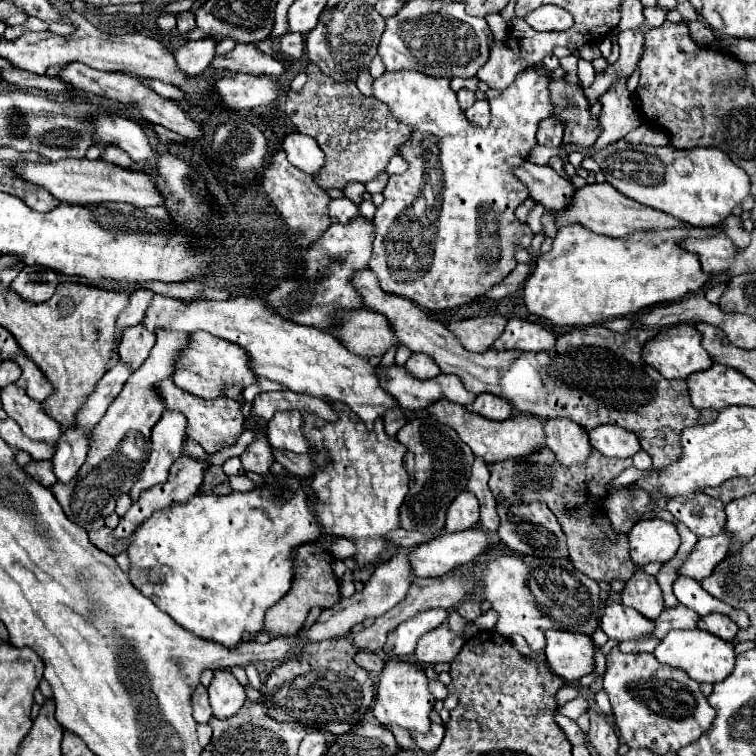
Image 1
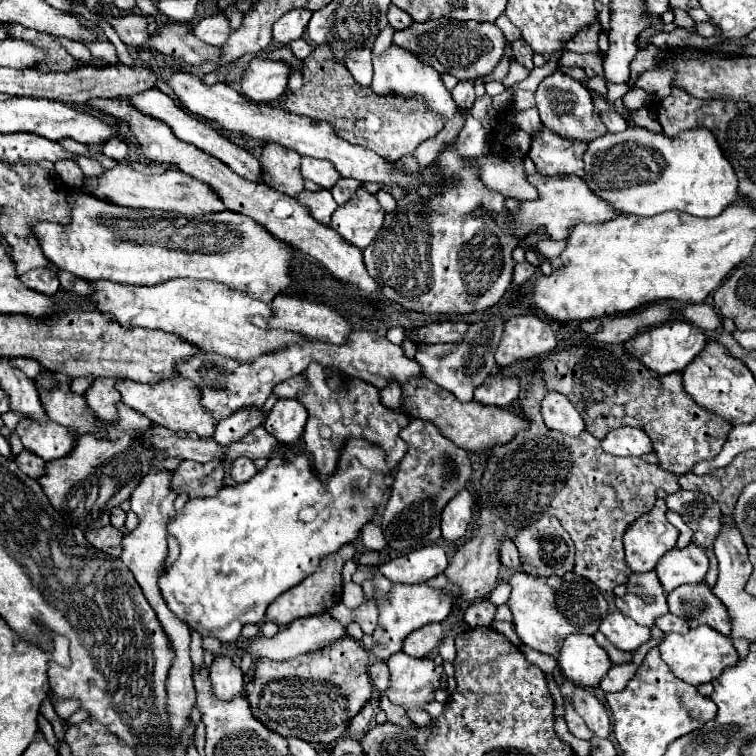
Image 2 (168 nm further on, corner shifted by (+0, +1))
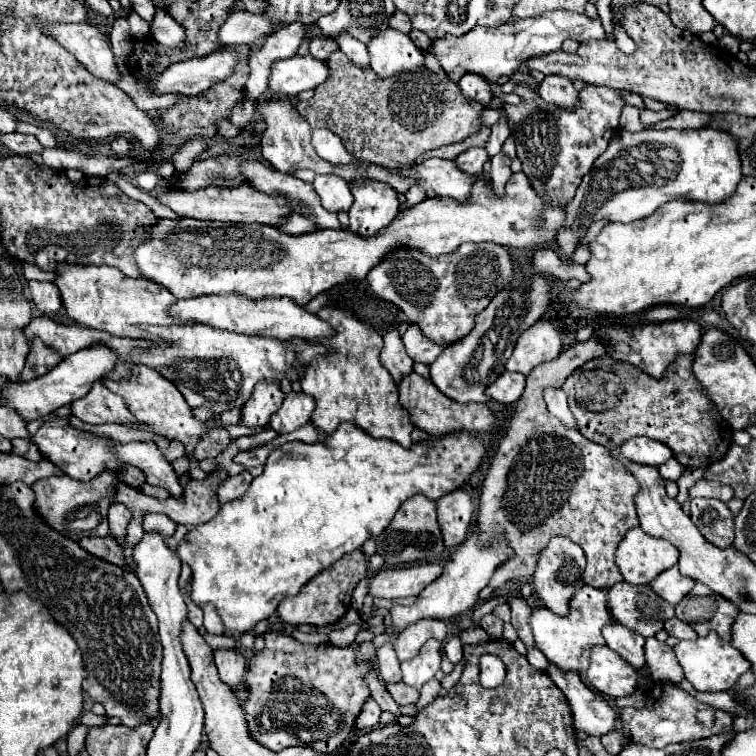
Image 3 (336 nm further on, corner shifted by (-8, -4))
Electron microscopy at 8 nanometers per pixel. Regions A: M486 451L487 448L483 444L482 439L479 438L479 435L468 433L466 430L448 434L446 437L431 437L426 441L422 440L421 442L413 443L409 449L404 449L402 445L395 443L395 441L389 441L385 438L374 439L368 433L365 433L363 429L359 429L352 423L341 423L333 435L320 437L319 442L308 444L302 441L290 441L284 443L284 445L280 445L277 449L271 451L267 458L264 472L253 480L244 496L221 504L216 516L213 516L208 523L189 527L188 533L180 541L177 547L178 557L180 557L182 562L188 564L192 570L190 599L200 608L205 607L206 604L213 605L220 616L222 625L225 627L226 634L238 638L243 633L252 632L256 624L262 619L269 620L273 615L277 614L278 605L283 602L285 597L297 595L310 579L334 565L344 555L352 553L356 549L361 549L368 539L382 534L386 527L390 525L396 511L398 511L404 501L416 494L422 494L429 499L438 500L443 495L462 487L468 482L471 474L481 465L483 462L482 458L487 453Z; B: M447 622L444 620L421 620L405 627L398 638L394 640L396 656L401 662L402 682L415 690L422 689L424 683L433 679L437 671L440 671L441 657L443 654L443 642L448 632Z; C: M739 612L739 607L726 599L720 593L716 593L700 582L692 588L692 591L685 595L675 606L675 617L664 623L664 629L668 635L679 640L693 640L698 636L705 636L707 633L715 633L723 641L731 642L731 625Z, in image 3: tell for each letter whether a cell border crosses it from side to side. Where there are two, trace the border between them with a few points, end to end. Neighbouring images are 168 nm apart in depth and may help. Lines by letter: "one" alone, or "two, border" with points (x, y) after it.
A: one
B: two, border (442, 642), (434, 638), (429, 639), (414, 656), (401, 662)
C: two, border (675, 617), (687, 622), (698, 635)

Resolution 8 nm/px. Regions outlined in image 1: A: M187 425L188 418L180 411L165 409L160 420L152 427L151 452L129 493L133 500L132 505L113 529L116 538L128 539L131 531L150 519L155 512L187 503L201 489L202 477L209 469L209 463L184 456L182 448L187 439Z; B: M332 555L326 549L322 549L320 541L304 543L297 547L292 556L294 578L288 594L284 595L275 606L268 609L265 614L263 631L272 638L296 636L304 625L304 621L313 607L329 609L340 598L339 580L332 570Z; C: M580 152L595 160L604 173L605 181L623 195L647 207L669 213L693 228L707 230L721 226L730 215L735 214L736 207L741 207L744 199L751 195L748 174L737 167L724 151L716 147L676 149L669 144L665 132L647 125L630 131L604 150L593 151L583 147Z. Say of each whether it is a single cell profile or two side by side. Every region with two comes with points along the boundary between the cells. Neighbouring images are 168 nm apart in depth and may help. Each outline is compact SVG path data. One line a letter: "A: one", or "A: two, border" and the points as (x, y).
A: two, border (183, 457), (170, 468), (164, 482), (154, 484), (133, 500)
B: one
C: two, border (623, 137), (625, 140), (634, 143), (649, 145), (668, 144)

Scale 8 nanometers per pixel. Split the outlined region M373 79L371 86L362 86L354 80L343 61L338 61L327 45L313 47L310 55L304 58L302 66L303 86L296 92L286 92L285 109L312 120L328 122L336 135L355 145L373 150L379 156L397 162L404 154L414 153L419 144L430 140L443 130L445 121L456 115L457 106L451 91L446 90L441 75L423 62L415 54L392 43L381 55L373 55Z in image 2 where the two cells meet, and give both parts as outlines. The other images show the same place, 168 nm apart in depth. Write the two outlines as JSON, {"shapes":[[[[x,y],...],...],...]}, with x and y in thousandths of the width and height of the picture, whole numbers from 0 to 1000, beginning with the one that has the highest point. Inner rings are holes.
{"shapes":[[[[519,57],[504,73],[493,73],[491,82],[493,87],[491,116],[499,124],[554,126],[561,130],[563,142],[571,148],[582,151],[589,159],[603,152],[603,136],[598,131],[597,120],[590,119],[590,115],[587,115],[583,99],[573,93],[566,83],[554,79],[549,71],[544,71],[540,66]]],[[[433,60],[414,62],[410,73],[402,77],[399,87],[401,114],[392,122],[378,122],[377,144],[396,153],[406,153],[413,159],[434,161],[442,168],[444,179],[470,192],[493,198],[501,206],[525,214],[534,204],[548,202],[554,190],[569,185],[586,172],[589,156],[571,148],[561,130],[554,126],[530,126],[525,123],[499,124],[491,114],[479,114],[468,106],[454,81],[447,81]]]]}

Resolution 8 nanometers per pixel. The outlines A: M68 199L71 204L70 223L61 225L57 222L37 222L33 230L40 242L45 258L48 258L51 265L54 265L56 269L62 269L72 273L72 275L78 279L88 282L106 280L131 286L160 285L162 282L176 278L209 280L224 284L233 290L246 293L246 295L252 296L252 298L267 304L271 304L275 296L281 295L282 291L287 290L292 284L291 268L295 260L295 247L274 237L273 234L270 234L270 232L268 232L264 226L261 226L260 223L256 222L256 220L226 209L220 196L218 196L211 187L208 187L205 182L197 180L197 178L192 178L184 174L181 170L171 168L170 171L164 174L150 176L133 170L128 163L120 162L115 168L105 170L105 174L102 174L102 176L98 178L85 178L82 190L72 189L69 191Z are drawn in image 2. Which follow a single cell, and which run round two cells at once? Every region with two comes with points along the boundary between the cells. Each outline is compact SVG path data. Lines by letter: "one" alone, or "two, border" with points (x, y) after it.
A: two, border (82, 190), (117, 205), (166, 209), (188, 216), (225, 209)

